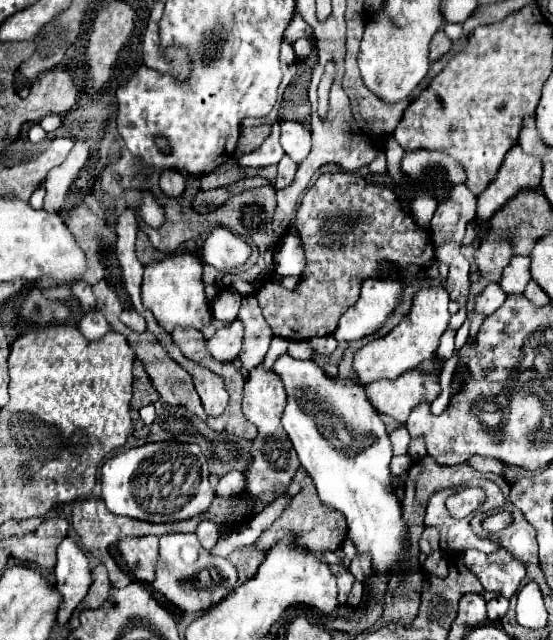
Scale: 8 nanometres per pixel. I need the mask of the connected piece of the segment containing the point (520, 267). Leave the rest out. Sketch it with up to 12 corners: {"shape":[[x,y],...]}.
{"shape":[[514,256],[502,272],[500,288],[522,294],[530,282],[530,258]]}

